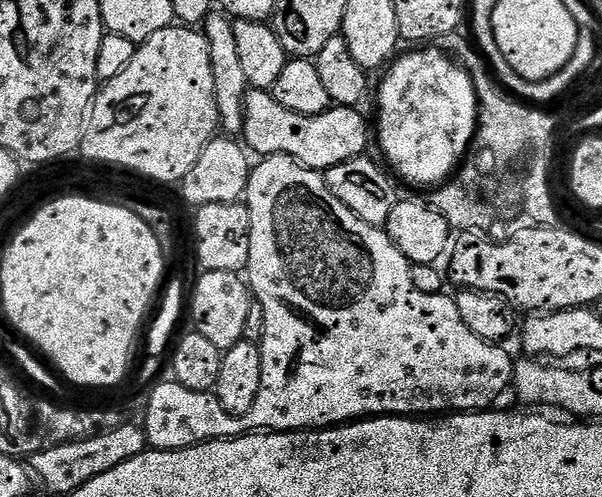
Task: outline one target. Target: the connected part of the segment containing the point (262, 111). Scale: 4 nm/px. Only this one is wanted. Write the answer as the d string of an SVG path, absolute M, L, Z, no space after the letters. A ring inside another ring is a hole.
M253 88L244 100L242 140L257 157L291 156L306 168L327 170L369 151L368 124L356 112L352 106L333 106L317 116L294 114L275 100L271 91Z

